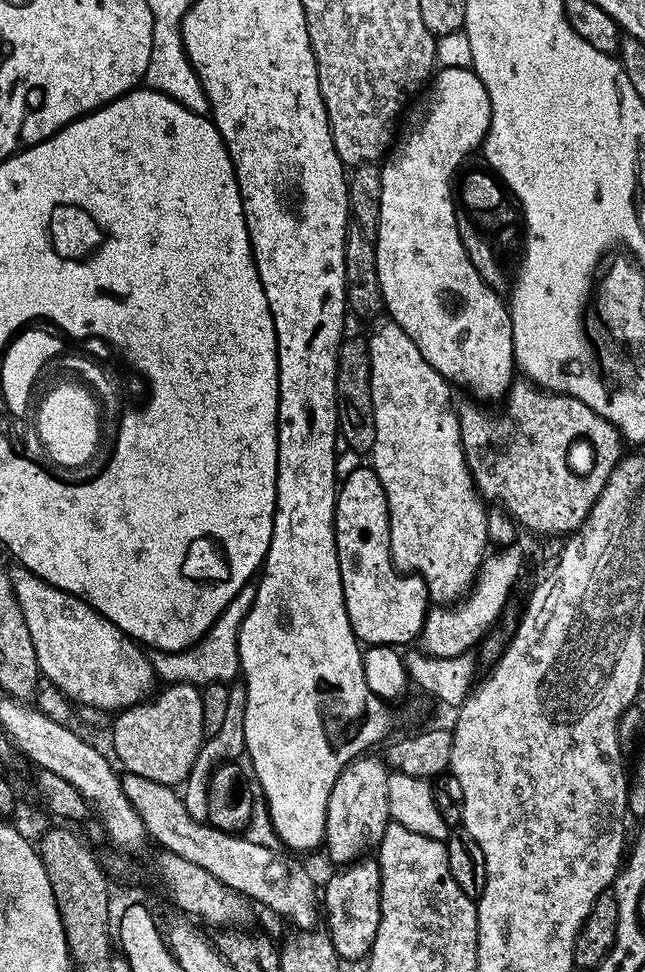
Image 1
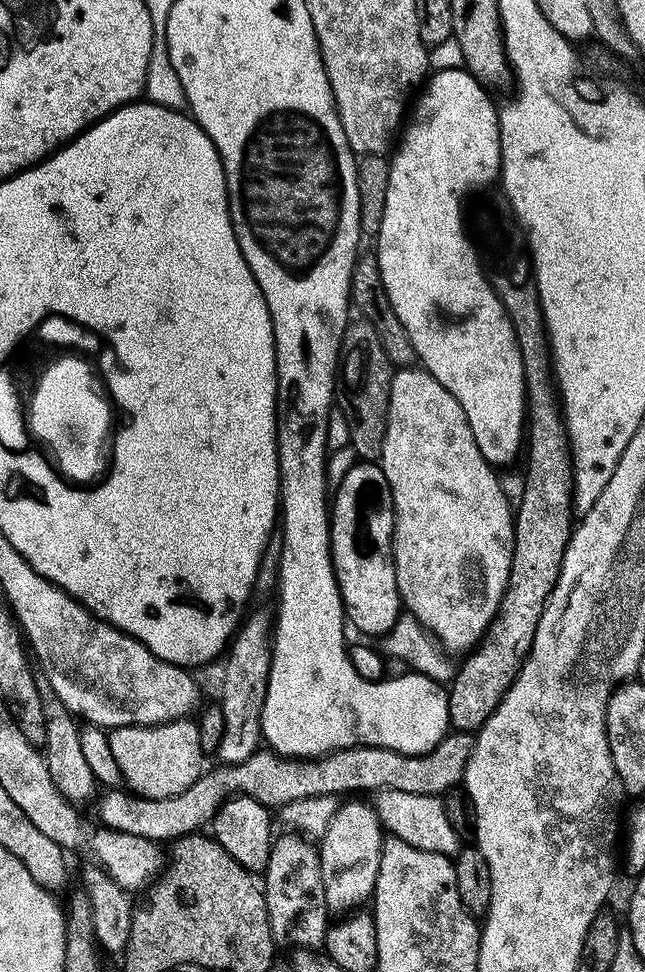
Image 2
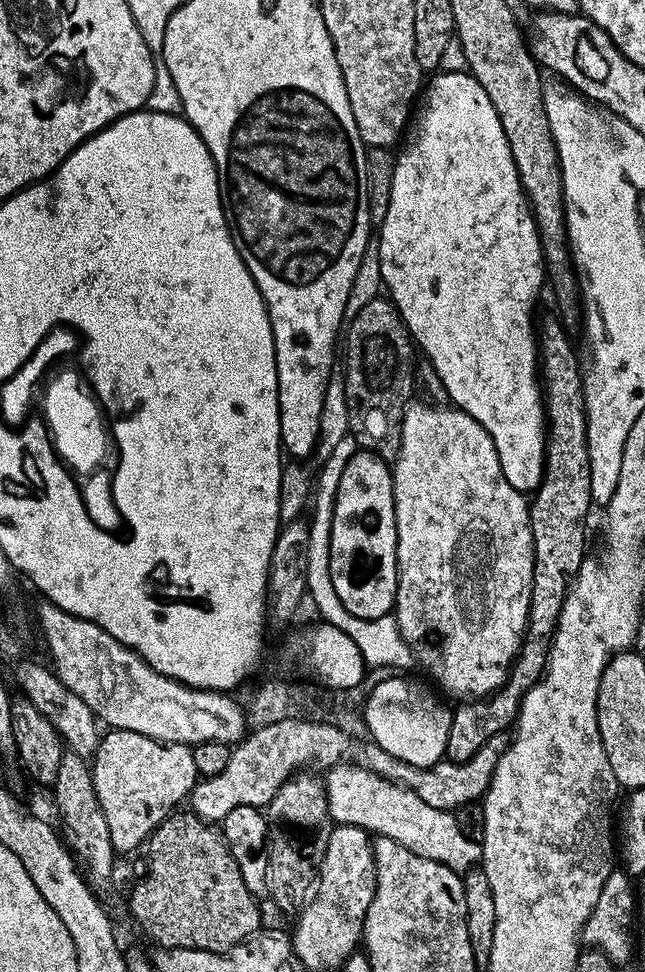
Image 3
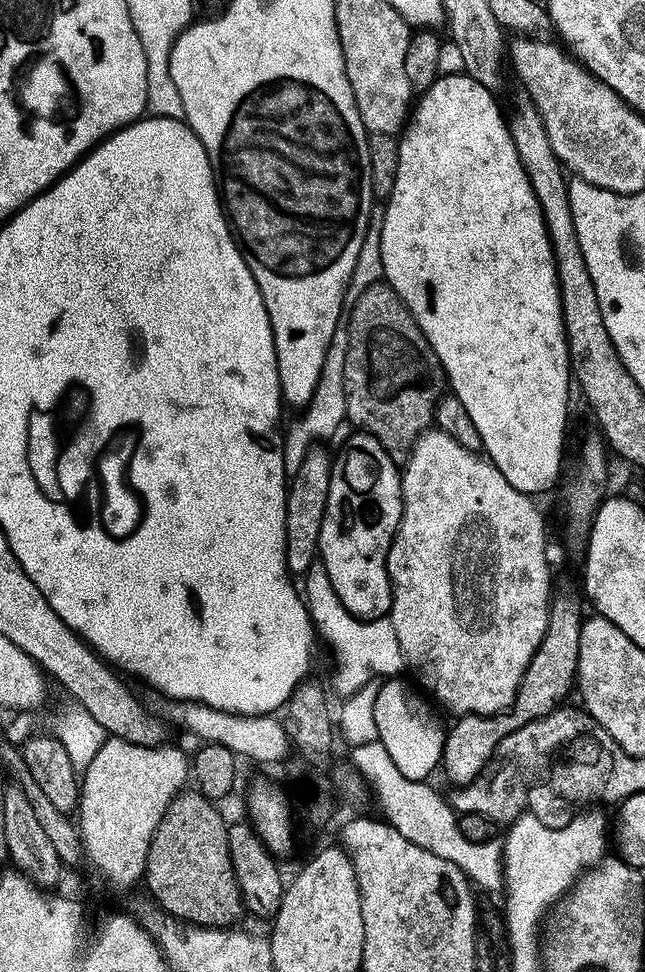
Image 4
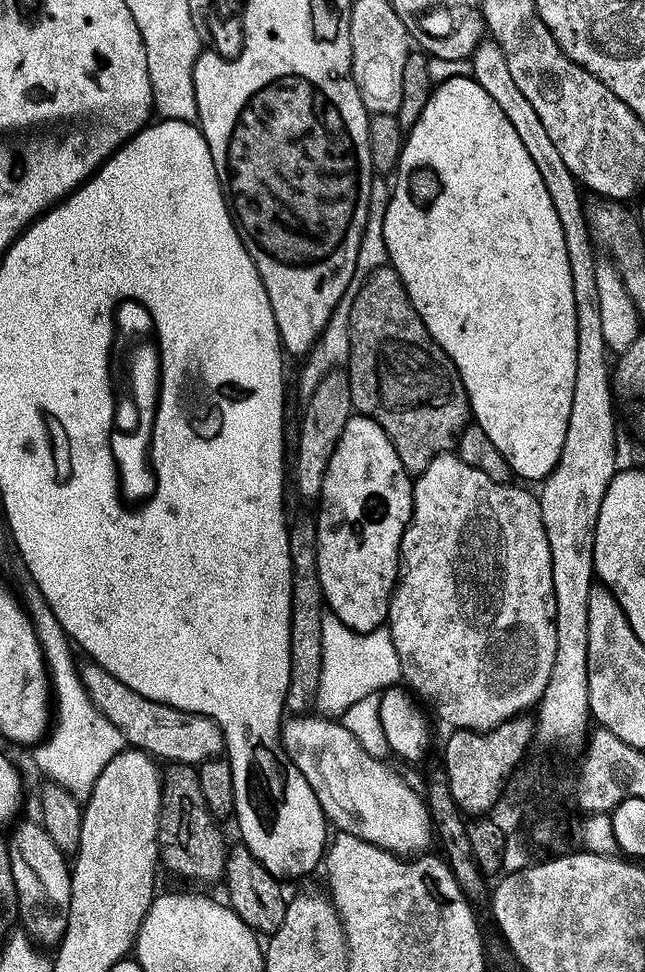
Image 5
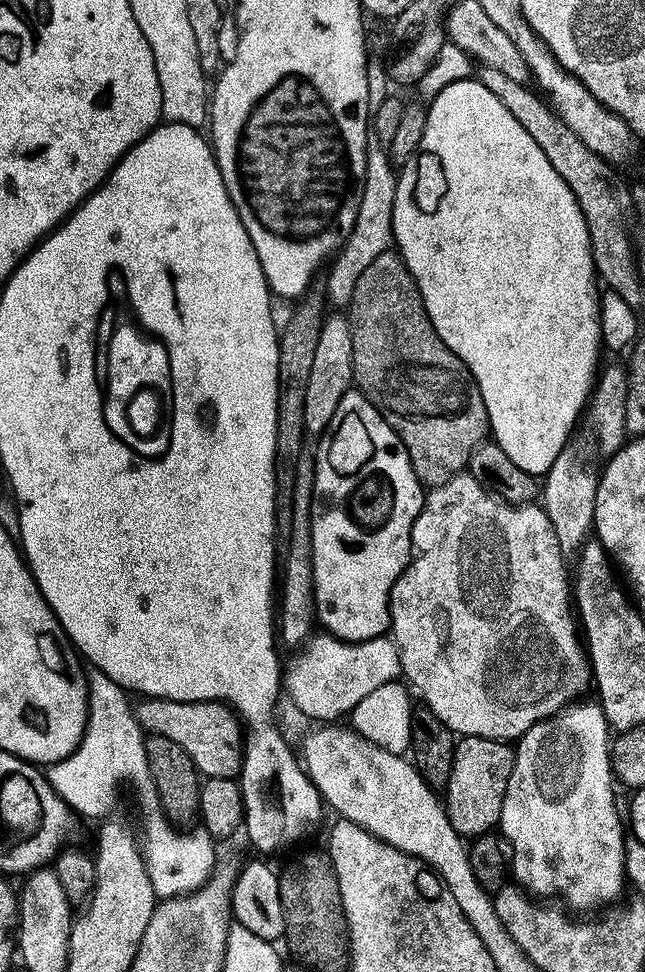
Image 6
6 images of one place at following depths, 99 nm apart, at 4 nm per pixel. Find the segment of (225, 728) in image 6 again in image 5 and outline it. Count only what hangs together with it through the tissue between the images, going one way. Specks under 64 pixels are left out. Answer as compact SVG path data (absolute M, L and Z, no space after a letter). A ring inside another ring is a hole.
M91 662L79 665L80 680L84 689L90 694L94 706L123 734L125 741L134 748L140 749L157 759L171 763L199 766L204 761L219 757L224 747L224 735L221 728L208 716L196 712L180 711L174 706L142 698L126 682L118 682L114 674L102 670L102 666Z

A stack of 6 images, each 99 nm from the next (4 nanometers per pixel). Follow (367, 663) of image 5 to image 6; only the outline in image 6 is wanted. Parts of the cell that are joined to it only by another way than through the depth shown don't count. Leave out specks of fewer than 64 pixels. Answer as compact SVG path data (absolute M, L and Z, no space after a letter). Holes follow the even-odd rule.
M327 634L313 635L304 647L295 653L292 661L287 661L282 672L282 688L296 708L304 716L316 722L336 722L339 716L347 717L356 704L362 702L372 690L377 690L384 683L395 681L401 675L400 651L395 642L387 635L376 636L373 640L337 640Z

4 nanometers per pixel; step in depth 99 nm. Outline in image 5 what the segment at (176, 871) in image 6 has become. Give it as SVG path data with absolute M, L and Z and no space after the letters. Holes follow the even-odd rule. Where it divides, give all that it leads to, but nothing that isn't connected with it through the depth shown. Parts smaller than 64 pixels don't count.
M37 602L30 608L30 615L32 625L36 627L36 636L40 639L40 647L44 649L50 688L54 693L54 723L46 739L35 745L36 764L53 783L70 790L76 800L86 802L94 790L94 782L98 782L98 774L106 770L106 762L110 762L110 758L124 751L126 741L113 722L94 706L90 694L84 689L78 660L72 657L73 645L58 618L54 618L50 606Z

